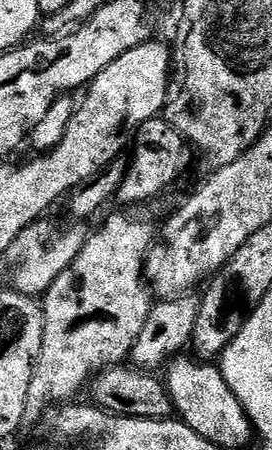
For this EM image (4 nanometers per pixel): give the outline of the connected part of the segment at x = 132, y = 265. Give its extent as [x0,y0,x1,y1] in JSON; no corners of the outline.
[25,215,155,425]

